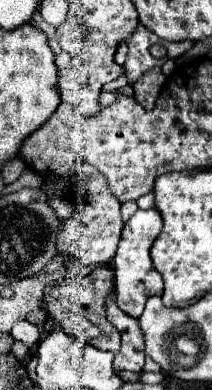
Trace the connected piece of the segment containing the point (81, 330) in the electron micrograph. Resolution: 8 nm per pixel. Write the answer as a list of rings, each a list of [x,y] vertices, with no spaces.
[[[97,265],[87,277],[79,279],[59,279],[45,287],[45,299],[47,299],[47,313],[49,323],[59,325],[61,329],[69,331],[69,335],[75,335],[77,339],[103,349],[117,353],[121,347],[121,337],[117,329],[107,321],[105,303],[115,287],[115,271],[111,265]]]

